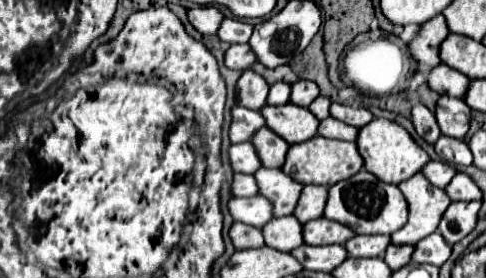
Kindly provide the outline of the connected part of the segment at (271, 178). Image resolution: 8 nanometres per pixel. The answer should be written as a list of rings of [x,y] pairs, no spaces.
[[[259,168],[253,176],[259,194],[273,204],[273,216],[275,218],[289,216],[299,200],[303,184],[291,180],[291,176],[283,174],[281,170],[269,170],[269,168]]]

